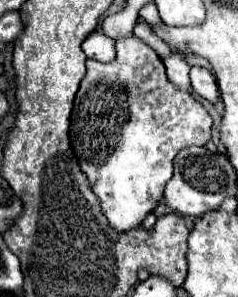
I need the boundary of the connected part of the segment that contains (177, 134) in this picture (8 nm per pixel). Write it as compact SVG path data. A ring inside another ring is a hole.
M136 36L116 42L118 56L110 64L86 60L86 74L74 98L70 116L70 146L78 158L80 170L88 178L88 186L96 194L102 214L116 232L138 228L142 220L158 206L164 186L172 178L174 156L188 146L204 146L210 140L212 118L204 106L190 94L180 92L166 78L160 56Z

